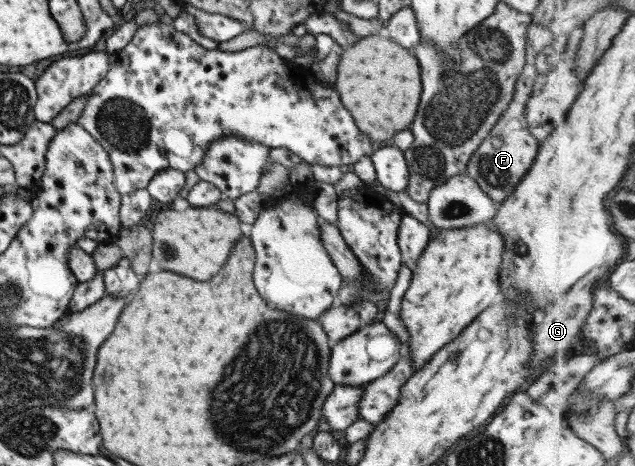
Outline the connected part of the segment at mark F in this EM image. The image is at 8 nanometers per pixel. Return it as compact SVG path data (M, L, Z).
M531 22L525 32L525 61L522 72L515 82L514 92L511 101L507 104L506 110L498 117L486 138L478 145L478 148L471 154L466 164L467 174L484 194L492 201L501 203L511 195L516 184L525 176L530 168L534 157L537 155L538 141L530 134L526 119L524 118L524 106L531 93L531 86L538 75L534 68L534 61L537 53L554 41L547 26L540 26Z

